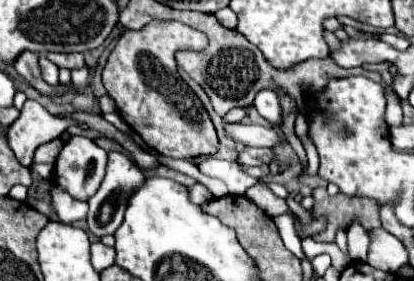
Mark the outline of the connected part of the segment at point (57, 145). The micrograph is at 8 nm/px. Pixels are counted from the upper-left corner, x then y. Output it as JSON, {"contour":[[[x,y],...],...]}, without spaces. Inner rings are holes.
{"contour":[[[54,139],[46,145],[40,145],[34,153],[34,163],[54,163],[54,157],[58,155],[58,149],[62,149],[62,145],[62,139]]]}

